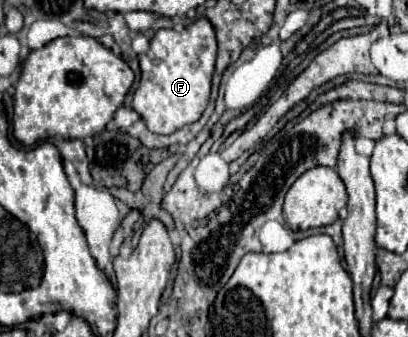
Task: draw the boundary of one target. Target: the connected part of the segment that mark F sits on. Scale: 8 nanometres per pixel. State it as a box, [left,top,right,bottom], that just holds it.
[132,18,216,134]

